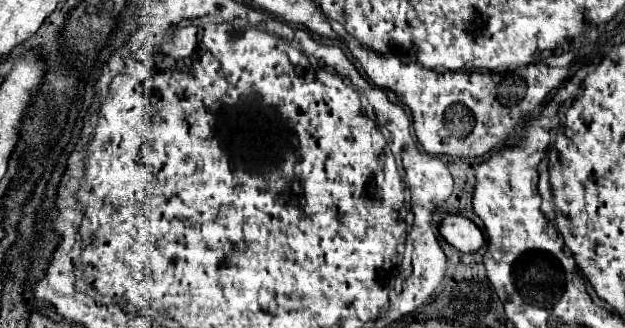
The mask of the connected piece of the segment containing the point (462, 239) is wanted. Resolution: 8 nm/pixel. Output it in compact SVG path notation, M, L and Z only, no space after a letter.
M446 216L440 224L442 238L452 244L460 254L474 254L484 246L484 234L480 228L464 216Z

